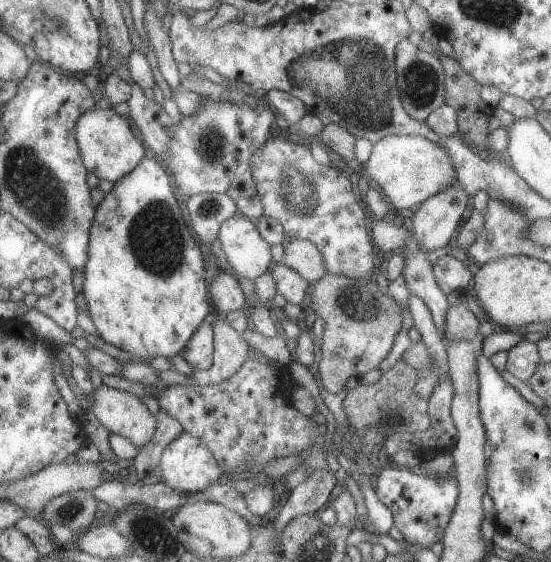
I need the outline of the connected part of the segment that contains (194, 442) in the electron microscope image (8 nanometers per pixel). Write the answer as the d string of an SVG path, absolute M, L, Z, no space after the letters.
M188 431L182 433L180 437L177 437L176 441L172 441L166 447L161 458L161 469L162 482L170 485L170 488L184 493L184 495L206 491L214 483L222 481L221 479L225 475L214 453L198 437L188 433Z

